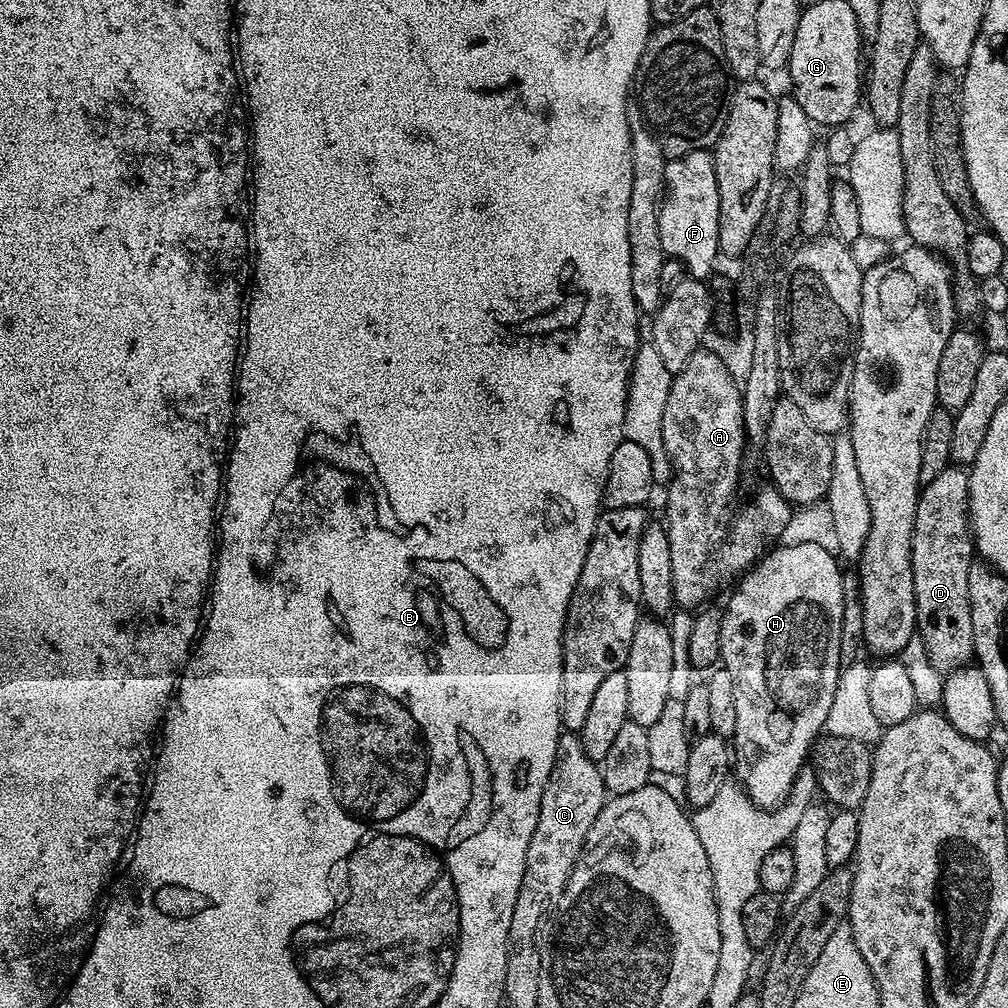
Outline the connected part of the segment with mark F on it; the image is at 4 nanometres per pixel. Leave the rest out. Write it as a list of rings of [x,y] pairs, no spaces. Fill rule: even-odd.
[[[696,146],[681,156],[672,156],[664,165],[664,195],[658,210],[658,234],[662,234],[662,246],[665,257],[681,260],[689,277],[693,280],[707,281],[713,275],[712,267],[716,264],[716,256],[721,255],[718,242],[718,218],[720,203],[718,202],[718,182],[714,178],[714,162],[711,151]]]

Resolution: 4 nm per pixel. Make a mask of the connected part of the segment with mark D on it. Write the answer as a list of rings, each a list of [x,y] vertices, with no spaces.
[[[949,466],[938,474],[934,482],[925,485],[920,493],[920,500],[916,503],[916,529],[912,532],[912,577],[914,578],[916,594],[916,626],[919,640],[924,646],[924,656],[928,664],[936,672],[951,674],[969,667],[973,663],[974,638],[972,637],[973,623],[970,619],[970,566],[974,563],[974,544],[971,539],[970,521],[968,518],[968,472],[956,466]]]

